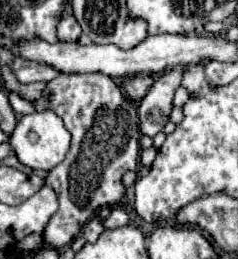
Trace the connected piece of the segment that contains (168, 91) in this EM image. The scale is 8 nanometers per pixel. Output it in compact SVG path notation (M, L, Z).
M178 66L166 74L162 74L148 90L148 94L142 98L138 106L138 118L140 118L140 130L146 136L156 136L164 130L166 122L170 120L172 112L172 98L176 88L180 86L184 68Z

